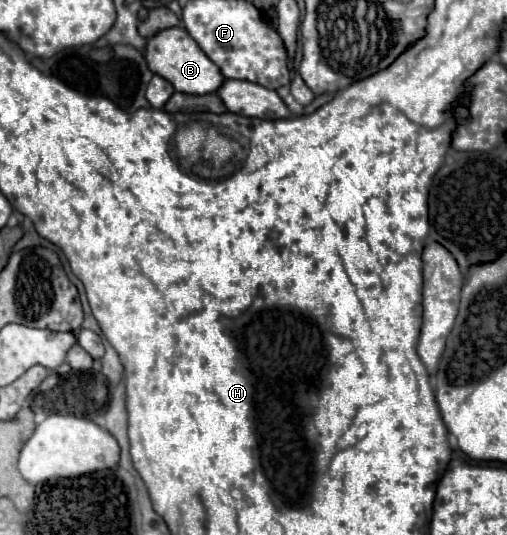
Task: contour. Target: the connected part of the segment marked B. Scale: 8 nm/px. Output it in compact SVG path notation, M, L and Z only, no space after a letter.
M168 28L152 36L148 40L146 60L154 74L166 78L168 82L172 82L172 86L178 92L184 92L184 94L196 94L196 96L212 94L212 92L218 92L218 88L226 80L220 68L200 50L200 46L194 42L194 38L190 38L190 34L184 28Z

